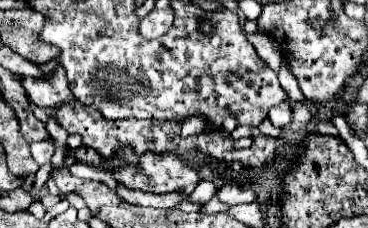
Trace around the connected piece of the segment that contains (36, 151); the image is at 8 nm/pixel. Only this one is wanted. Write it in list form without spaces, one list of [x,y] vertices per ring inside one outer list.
[[[41,140],[31,144],[31,154],[37,164],[47,164],[53,156],[53,150],[55,150],[55,144],[51,140]]]

